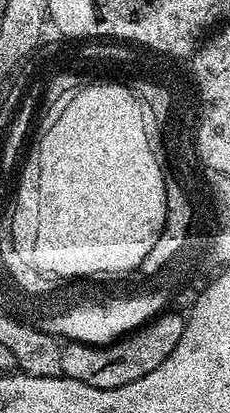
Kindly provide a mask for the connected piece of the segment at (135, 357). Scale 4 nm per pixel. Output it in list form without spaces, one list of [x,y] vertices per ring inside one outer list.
[[[163,311],[154,316],[146,324],[139,326],[134,332],[127,333],[111,344],[89,345],[81,341],[70,341],[63,345],[61,351],[61,371],[64,377],[73,379],[77,383],[85,383],[89,387],[98,389],[112,389],[125,387],[125,383],[133,383],[141,379],[141,375],[149,375],[156,367],[161,367],[173,347],[181,340],[185,324],[184,314]]]

